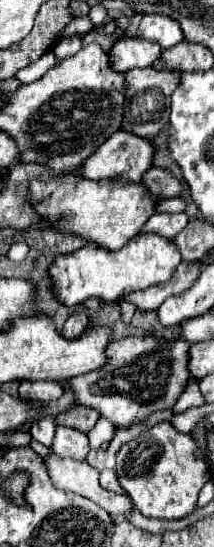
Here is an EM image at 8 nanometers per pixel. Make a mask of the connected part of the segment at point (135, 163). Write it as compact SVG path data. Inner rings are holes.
M118 131L82 163L80 175L88 179L124 179L138 183L152 167L152 159L154 149L150 141Z

